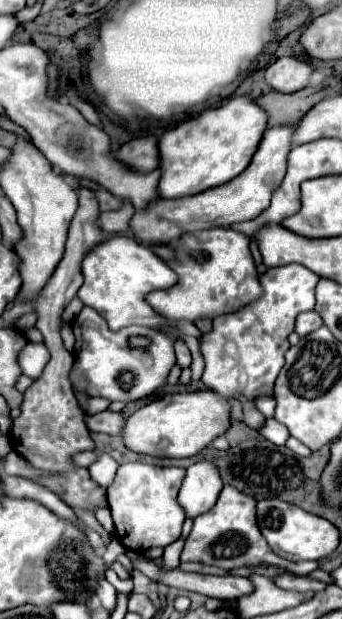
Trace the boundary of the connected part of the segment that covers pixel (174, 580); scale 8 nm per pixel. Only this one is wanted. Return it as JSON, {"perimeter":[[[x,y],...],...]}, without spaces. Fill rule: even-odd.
{"perimeter":[[[126,551],[126,557],[130,559],[132,567],[142,571],[148,579],[168,585],[168,587],[176,587],[176,589],[184,589],[184,591],[196,591],[202,593],[206,597],[216,597],[222,601],[234,601],[240,599],[244,595],[250,595],[252,591],[252,583],[244,577],[216,577],[216,575],[202,575],[202,573],[186,573],[182,569],[170,569],[166,571],[162,565],[152,563],[150,559],[138,559],[140,553],[138,551]]]}

